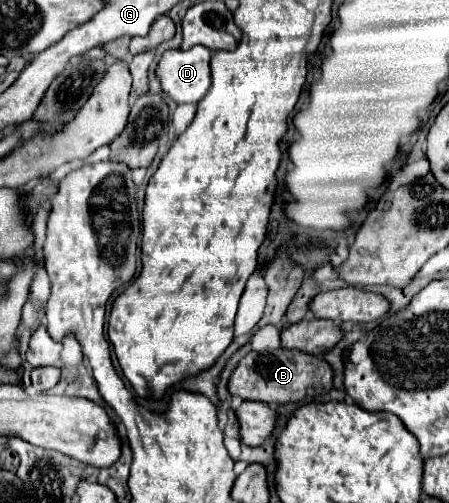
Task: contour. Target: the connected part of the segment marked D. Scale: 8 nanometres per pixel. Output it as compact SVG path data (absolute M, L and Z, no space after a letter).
M195 45L189 51L165 51L157 63L157 75L175 103L199 103L211 87L211 49Z

